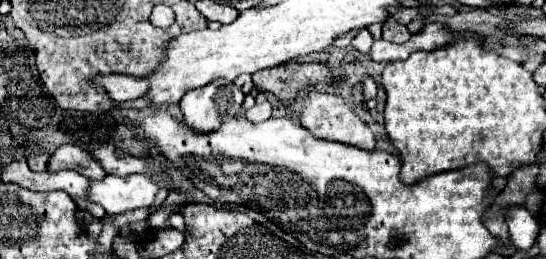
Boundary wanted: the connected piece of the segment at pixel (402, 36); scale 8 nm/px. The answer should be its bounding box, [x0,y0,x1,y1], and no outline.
[382,19,412,43]

